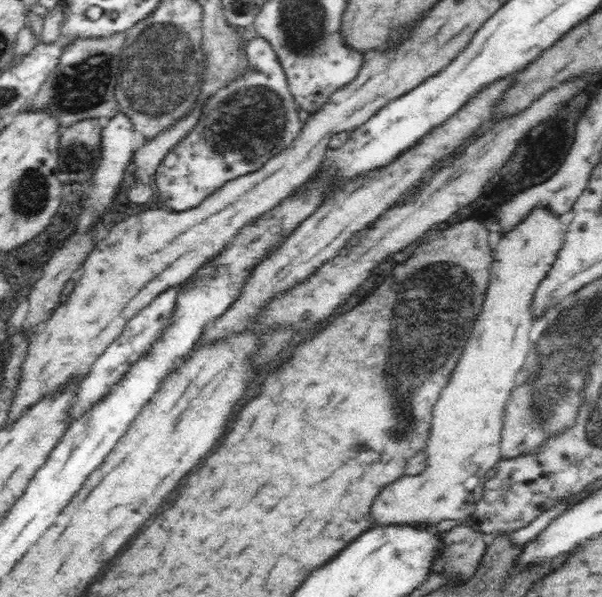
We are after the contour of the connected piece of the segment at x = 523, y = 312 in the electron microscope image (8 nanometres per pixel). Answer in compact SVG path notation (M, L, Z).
M537 209L533 210L531 214L529 214L528 217L524 221L521 221L521 224L517 225L517 228L513 228L513 232L509 232L507 236L502 236L501 240L499 240L499 244L497 244L497 248L495 248L495 254L492 254L495 256L495 262L492 262L491 266L491 280L489 281L489 286L487 287L486 293L485 293L485 298L482 304L482 309L481 312L478 314L476 317L477 320L475 320L475 326L473 326L472 330L470 331L470 336L469 340L466 342L465 345L465 350L463 350L463 354L461 354L461 358L459 358L459 362L457 362L457 368L453 370L453 376L451 376L451 380L449 380L449 384L447 384L447 388L441 392L441 396L439 396L439 400L437 400L437 404L435 404L435 408L433 408L433 414L432 414L432 425L430 428L430 433L429 433L429 438L426 440L426 447L424 448L424 451L426 452L427 455L427 468L421 474L415 475L415 476L407 476L403 475L400 479L397 479L396 481L393 482L393 484L389 484L386 488L383 488L381 490L381 494L377 496L377 504L373 504L373 522L371 522L371 527L372 524L385 524L385 520L421 520L421 526L410 526L410 524L405 524L409 525L409 527L427 527L427 528L434 528L436 524L439 524L439 522L443 522L443 520L461 520L461 518L466 519L467 517L471 516L473 512L475 512L475 507L477 506L477 503L481 500L483 494L482 492L484 491L484 485L487 480L487 472L494 468L496 464L502 459L500 455L500 444L502 443L502 429L503 429L503 424L504 424L504 409L507 407L508 401L512 397L512 392L515 390L519 383L519 372L523 370L523 366L525 364L525 360L528 359L528 354L529 350L531 350L531 335L534 333L536 330L536 324L535 320L532 318L532 302L534 300L534 292L536 291L536 288L538 287L538 284L542 281L545 280L545 277L547 274L549 274L549 270L552 264L554 263L554 260L557 258L558 252L561 250L562 246L562 238L564 236L563 233L563 228L561 228L561 222L559 222L559 218L555 218L553 216L552 212L549 212L549 209Z

